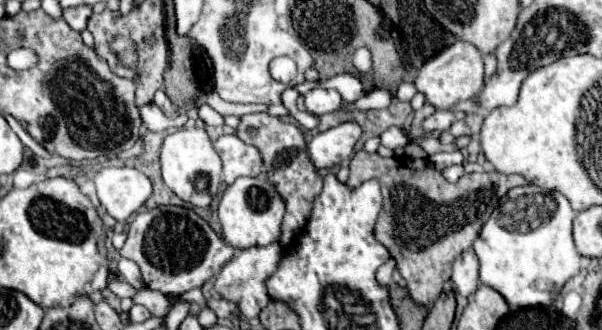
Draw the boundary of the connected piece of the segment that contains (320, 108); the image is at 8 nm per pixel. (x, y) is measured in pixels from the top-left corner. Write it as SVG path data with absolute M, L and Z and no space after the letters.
M314 87L304 95L304 105L306 111L312 115L324 115L324 113L332 113L342 105L342 97L338 91L334 89L322 89L322 87Z

